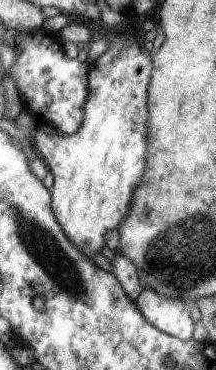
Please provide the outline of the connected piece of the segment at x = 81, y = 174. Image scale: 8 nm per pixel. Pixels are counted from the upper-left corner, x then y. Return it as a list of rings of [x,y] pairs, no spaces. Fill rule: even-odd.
[[[114,33],[105,36],[111,40],[109,50],[99,56],[90,69],[90,91],[84,105],[84,123],[73,135],[55,133],[48,136],[39,130],[29,134],[36,155],[45,163],[54,177],[51,193],[54,196],[54,216],[65,230],[67,237],[81,253],[93,260],[105,247],[107,229],[117,229],[132,209],[132,198],[147,169],[148,120],[147,85],[150,85],[151,59],[137,45],[137,35]]]

